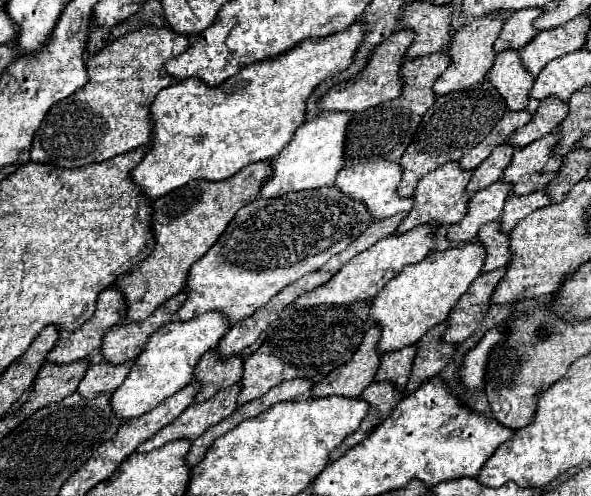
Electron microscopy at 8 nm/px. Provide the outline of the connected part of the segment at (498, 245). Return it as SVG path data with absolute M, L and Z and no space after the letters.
M499 220L487 222L483 226L483 230L479 230L477 238L479 238L479 242L483 242L483 246L487 250L483 272L491 272L491 270L497 270L497 268L503 268L509 264L509 260L513 256L511 248L509 248L509 236L505 232L501 232Z

